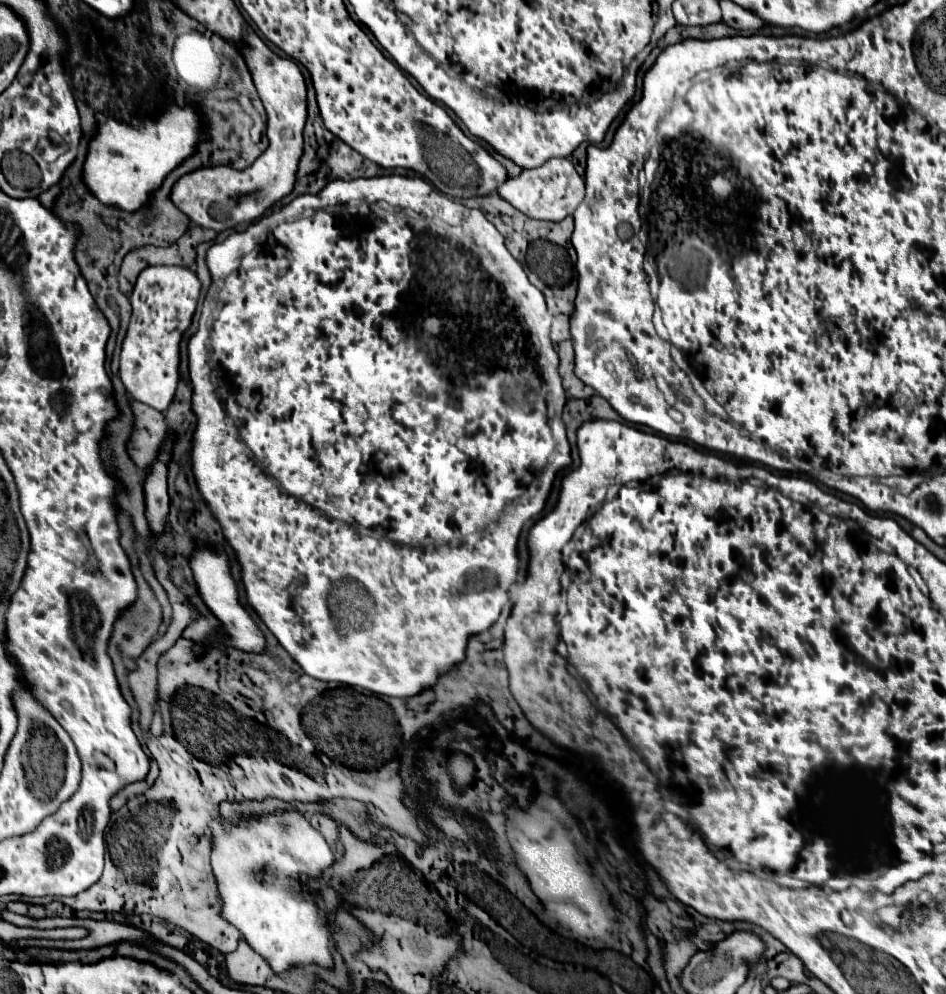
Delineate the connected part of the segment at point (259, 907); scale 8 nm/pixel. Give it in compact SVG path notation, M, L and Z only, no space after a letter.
M276 813L268 817L254 817L246 825L232 823L212 823L214 833L214 853L212 853L212 869L218 881L218 891L222 895L222 913L224 917L242 931L244 939L252 945L256 953L270 961L276 973L282 973L290 965L298 963L320 963L330 967L332 957L328 951L330 931L320 921L320 911L314 903L304 901L300 875L316 875L316 871L326 869L332 861L332 849L324 841L324 837L314 831L308 821L300 813Z

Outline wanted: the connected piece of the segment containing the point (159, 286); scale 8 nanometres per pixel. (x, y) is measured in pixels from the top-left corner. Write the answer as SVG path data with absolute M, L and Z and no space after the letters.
M148 267L140 273L130 295L132 319L120 353L120 379L128 393L158 411L166 411L178 383L178 345L196 311L200 295L198 277L184 267Z

